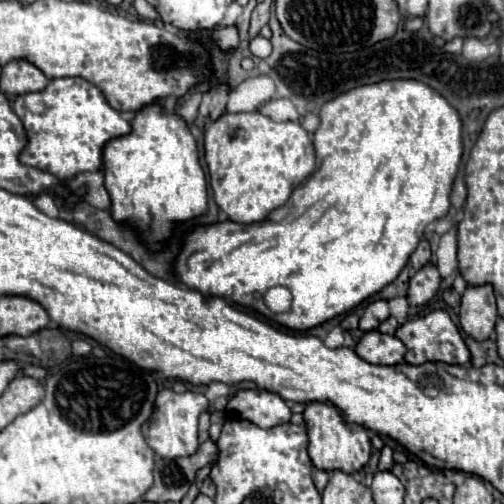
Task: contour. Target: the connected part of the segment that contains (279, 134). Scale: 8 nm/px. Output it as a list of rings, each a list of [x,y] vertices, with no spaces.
[[[260,112],[224,114],[212,122],[204,134],[204,160],[218,208],[238,224],[266,220],[316,166],[312,138],[298,122],[274,122]]]

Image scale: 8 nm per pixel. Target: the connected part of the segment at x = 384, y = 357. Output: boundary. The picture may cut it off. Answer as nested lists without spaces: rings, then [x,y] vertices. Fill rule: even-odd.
[[[372,330],[372,332],[366,332],[362,336],[362,340],[358,342],[356,354],[370,364],[394,366],[404,360],[406,346],[394,336],[380,334],[378,330]]]

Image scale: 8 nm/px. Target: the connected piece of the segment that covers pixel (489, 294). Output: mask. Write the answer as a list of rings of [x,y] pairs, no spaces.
[[[490,284],[468,286],[460,300],[462,330],[476,340],[490,338],[496,324],[496,316],[498,314],[494,302],[494,288]]]

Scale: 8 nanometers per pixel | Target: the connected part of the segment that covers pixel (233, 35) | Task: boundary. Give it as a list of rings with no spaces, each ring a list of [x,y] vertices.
[[[226,26],[220,30],[214,30],[212,36],[218,40],[218,46],[224,50],[232,50],[238,46],[238,32],[234,26]]]

